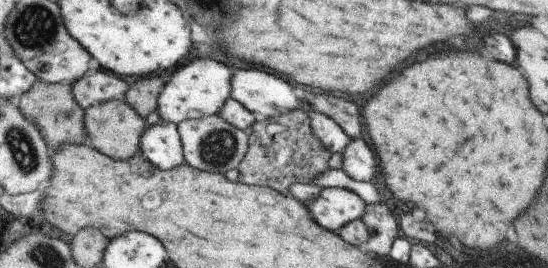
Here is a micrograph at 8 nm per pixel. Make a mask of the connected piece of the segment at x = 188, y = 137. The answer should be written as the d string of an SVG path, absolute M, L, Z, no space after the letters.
M218 114L202 119L188 119L180 122L178 127L186 162L198 170L216 174L228 173L232 169L238 170L251 146L249 131L234 127Z

